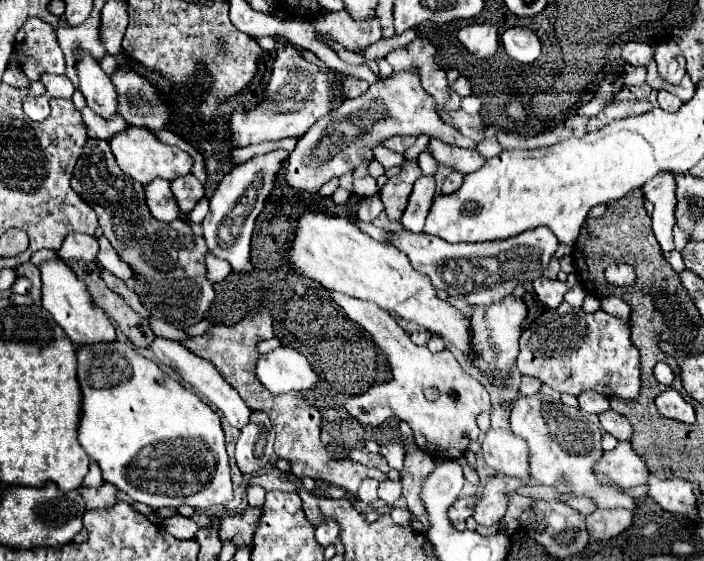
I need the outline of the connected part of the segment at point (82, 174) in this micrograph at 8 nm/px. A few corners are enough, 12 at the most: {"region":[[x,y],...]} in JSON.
{"region":[[86,141],[70,185],[136,271],[156,319],[200,323],[214,301],[204,237],[160,223],[110,143]]}

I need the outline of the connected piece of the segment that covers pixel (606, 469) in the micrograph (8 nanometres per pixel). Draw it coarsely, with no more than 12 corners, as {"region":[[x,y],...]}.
{"region":[[620,441],[596,465],[604,483],[646,485],[644,455]]}

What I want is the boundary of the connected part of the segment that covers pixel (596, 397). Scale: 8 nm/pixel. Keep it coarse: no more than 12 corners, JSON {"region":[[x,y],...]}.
{"region":[[584,391],[578,395],[580,409],[602,413],[610,409],[608,397]]}

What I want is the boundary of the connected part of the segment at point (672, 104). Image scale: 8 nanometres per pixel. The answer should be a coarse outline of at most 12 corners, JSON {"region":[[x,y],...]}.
{"region":[[658,91],[658,105],[664,111],[678,111],[682,101]]}

